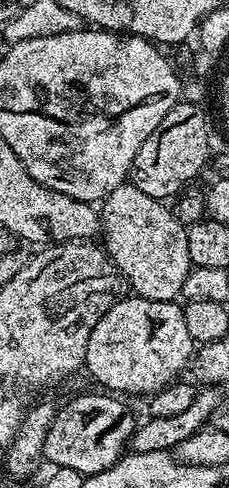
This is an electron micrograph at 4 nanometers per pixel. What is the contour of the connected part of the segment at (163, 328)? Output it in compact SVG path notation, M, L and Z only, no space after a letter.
M124 296L112 305L102 320L98 320L94 332L90 332L84 366L100 385L97 387L105 391L120 396L151 396L177 381L187 366L189 369L193 358L194 343L186 328L184 308L179 301L163 302Z

